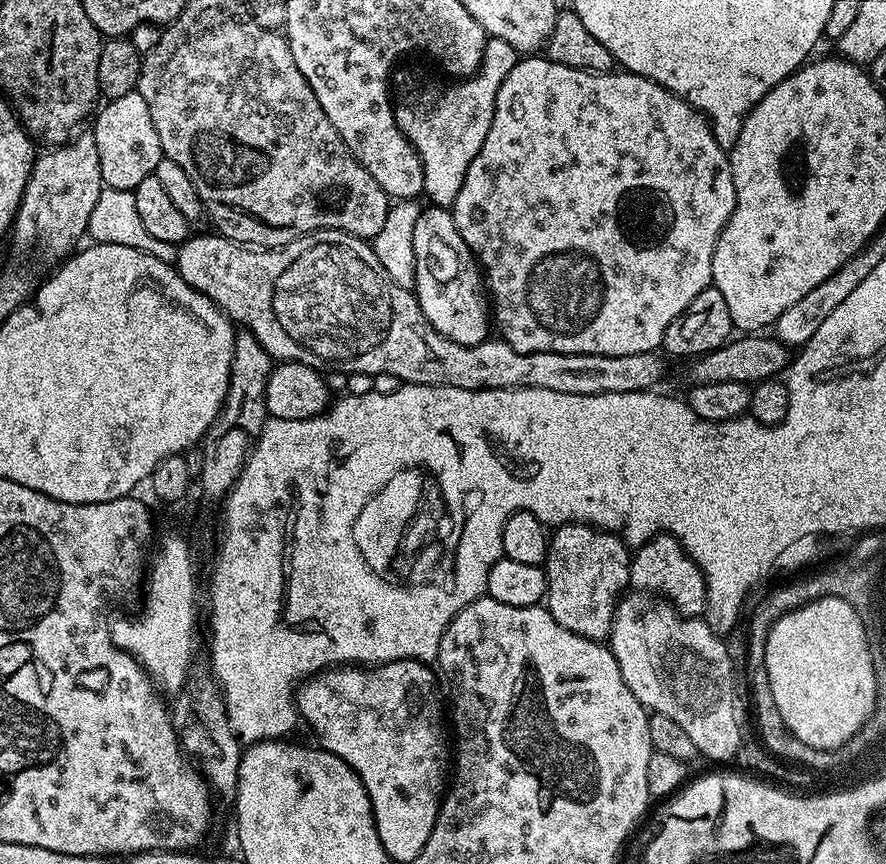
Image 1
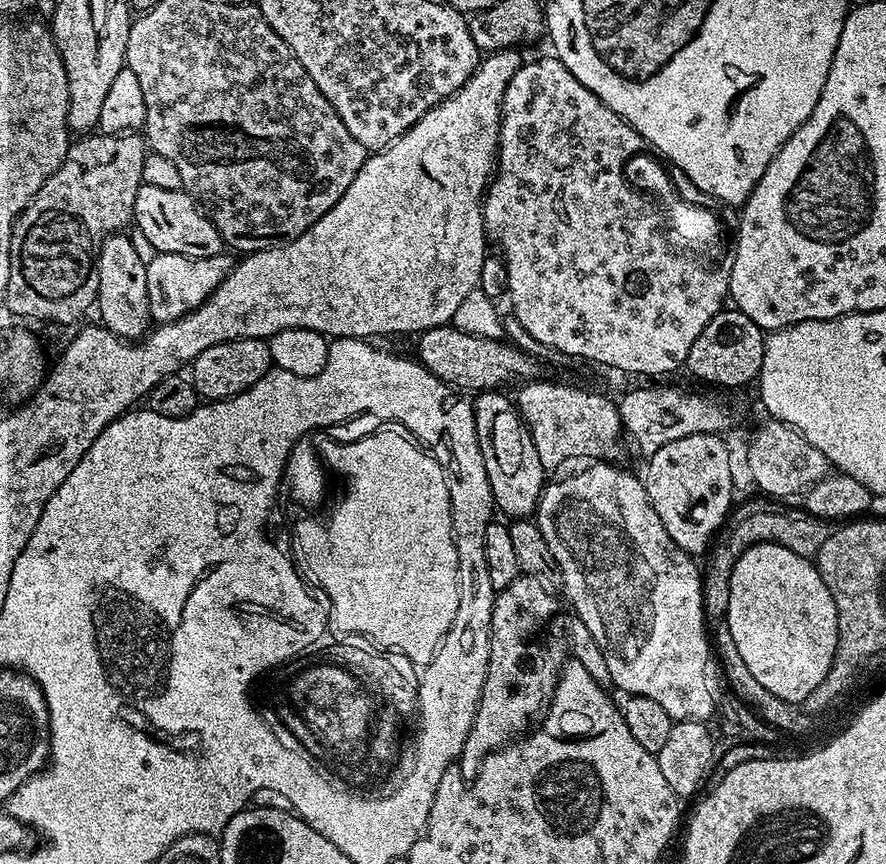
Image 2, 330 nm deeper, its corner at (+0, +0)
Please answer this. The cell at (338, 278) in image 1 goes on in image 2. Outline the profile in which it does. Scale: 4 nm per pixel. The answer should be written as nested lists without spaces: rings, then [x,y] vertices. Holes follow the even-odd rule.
[[[162,252],[149,262],[146,270],[146,290],[150,298],[150,314],[153,321],[178,320],[204,304],[218,285],[227,278],[234,263],[227,254],[210,258],[190,258],[182,254]]]

